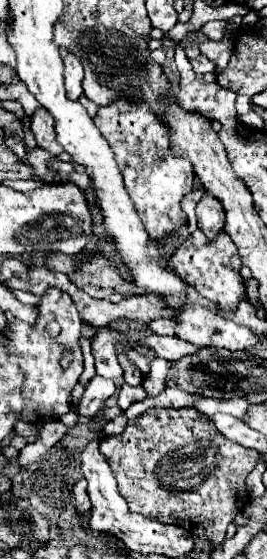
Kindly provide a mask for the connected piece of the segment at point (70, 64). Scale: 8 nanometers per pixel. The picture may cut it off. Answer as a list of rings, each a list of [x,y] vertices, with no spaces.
[[[68,54],[64,58],[64,80],[66,80],[66,94],[70,100],[78,100],[82,94],[82,78],[84,78],[84,68],[80,60],[74,54]]]

